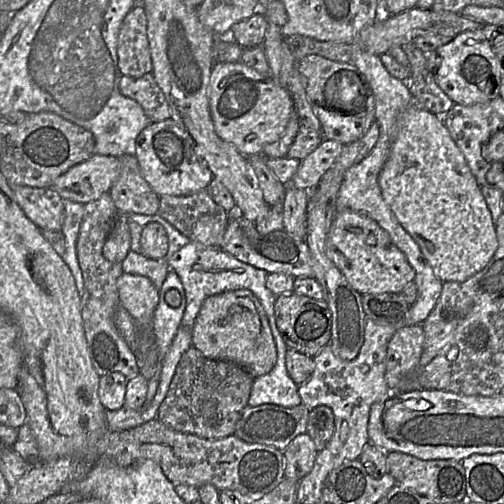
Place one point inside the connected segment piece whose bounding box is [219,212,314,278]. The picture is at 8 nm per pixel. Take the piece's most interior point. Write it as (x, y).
(277, 251)

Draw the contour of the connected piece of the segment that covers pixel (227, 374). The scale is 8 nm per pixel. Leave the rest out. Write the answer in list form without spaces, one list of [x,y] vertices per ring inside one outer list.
[[[191,346],[176,367],[167,394],[158,408],[156,419],[168,428],[199,438],[215,440],[231,436],[248,406],[253,381],[254,377],[239,365],[229,361],[208,359]]]

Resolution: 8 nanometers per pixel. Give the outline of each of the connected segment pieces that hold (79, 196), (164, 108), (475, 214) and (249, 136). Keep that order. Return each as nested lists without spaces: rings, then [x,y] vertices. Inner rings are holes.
[[[94,154],[60,175],[51,188],[62,199],[85,205],[110,192],[119,173],[119,157]]]
[[[151,73],[139,78],[123,75],[119,90],[122,95],[136,101],[151,122],[161,122],[171,118],[171,110],[164,93]]]
[[[413,103],[398,117],[394,141],[379,174],[378,183],[386,204],[419,245],[439,280],[464,282],[483,270],[492,259],[498,248],[495,222],[481,192],[481,186],[441,116]]]
[[[243,62],[214,64],[209,83],[209,105],[217,135],[234,145],[246,157],[260,155],[266,145],[276,142],[295,114],[294,103],[287,89],[281,86],[271,73],[262,75]]]

